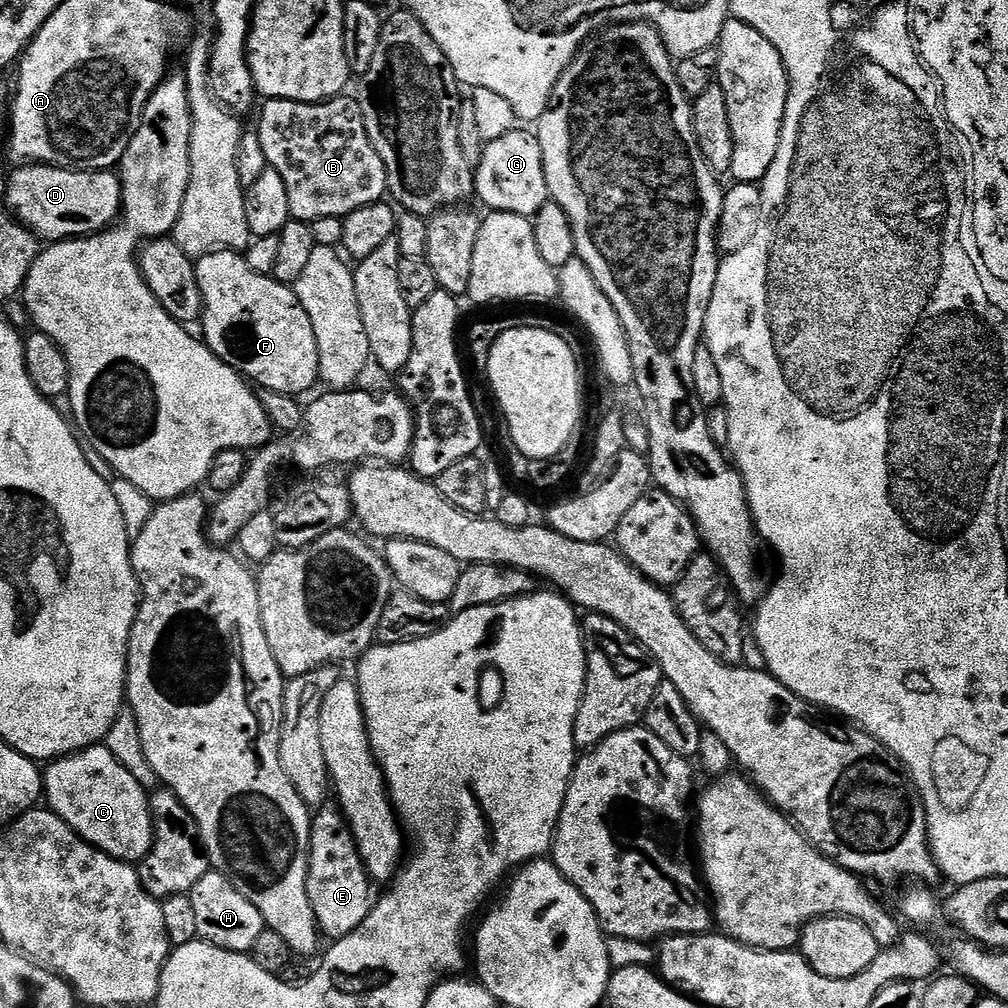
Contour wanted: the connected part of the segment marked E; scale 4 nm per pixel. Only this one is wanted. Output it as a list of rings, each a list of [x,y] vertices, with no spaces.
[[[328,807],[315,809],[312,816],[306,894],[310,898],[310,906],[314,910],[321,933],[327,939],[329,936],[329,941],[335,942],[346,938],[346,934],[358,930],[358,926],[366,922],[374,903],[374,881],[364,868],[360,851],[354,842],[354,834],[344,813],[339,807]]]

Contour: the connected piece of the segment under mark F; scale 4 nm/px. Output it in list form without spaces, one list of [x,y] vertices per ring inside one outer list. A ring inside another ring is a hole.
[[[230,248],[207,252],[195,261],[195,265],[198,290],[204,299],[202,339],[218,359],[226,362],[253,385],[277,391],[278,394],[300,398],[303,392],[310,391],[318,384],[318,338],[314,338],[314,326],[310,326],[306,310],[302,310],[295,291],[289,285],[250,270],[243,255]]]

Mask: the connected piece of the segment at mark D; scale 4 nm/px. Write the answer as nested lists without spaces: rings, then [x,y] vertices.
[[[25,163],[16,166],[4,188],[7,211],[44,242],[93,236],[117,223],[122,211],[120,178],[112,170],[56,168],[52,164]]]

